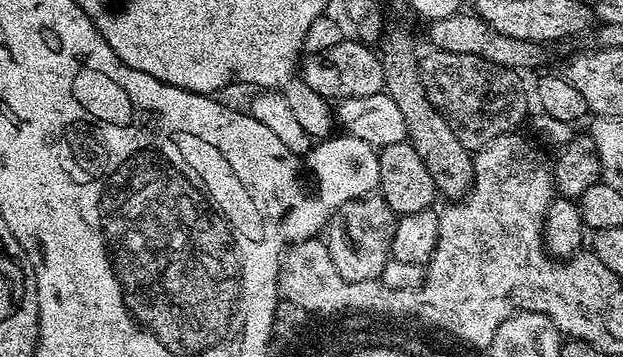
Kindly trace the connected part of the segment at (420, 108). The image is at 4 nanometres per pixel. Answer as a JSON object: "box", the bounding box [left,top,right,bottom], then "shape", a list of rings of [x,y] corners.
{"box":[378,25,475,200],"shape":[[[389,25],[380,36],[378,50],[383,60],[385,93],[391,96],[394,104],[398,105],[402,118],[406,120],[407,139],[413,143],[418,156],[422,156],[437,193],[443,197],[446,195],[450,200],[464,197],[472,186],[475,159],[472,152],[454,135],[454,130],[445,118],[430,103],[423,80],[422,64],[418,60],[411,34],[402,26]]]}

